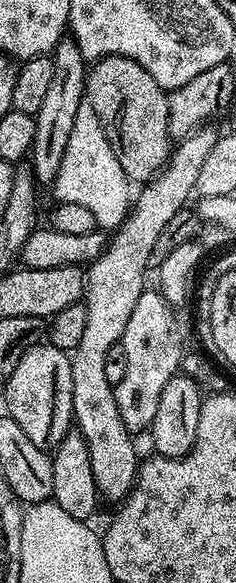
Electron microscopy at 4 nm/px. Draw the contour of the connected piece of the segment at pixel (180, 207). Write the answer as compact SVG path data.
M202 128L189 134L176 143L175 149L170 153L169 162L164 170L153 179L140 187L141 195L134 197L131 202L129 215L125 217L123 225L117 227L111 241L106 245L105 251L87 267L85 279L85 296L83 304L87 308L87 325L79 344L71 351L69 363L71 364L71 396L73 397L73 421L75 430L86 441L87 451L90 452L91 469L94 472L97 493L114 504L120 504L129 497L133 484L137 480L137 446L133 443L134 435L123 424L123 416L119 416L119 404L115 404L113 386L107 380L107 352L118 345L127 328L127 320L131 320L131 311L139 301L139 296L147 289L145 282L145 269L151 266L149 257L155 248L155 240L159 240L159 232L167 228L169 221L178 217L186 209L185 201L194 197L199 180L199 171L211 156L211 148L215 148L219 137L218 131Z

